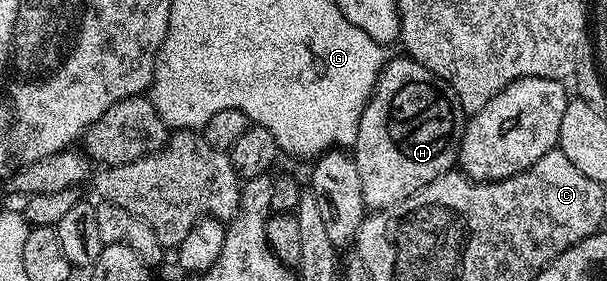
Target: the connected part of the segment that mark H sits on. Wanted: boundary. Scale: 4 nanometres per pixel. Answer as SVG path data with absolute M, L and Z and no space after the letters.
M410 56L403 58L392 57L383 65L383 72L379 75L379 80L375 84L375 90L371 93L371 98L367 102L367 107L361 112L361 124L357 128L355 145L353 147L353 157L357 164L357 176L361 178L361 196L363 205L368 211L386 210L389 206L396 206L398 202L404 202L409 196L413 196L422 186L428 186L437 176L446 174L448 170L456 165L459 152L459 135L461 133L461 119L465 111L459 104L459 98L453 92L453 88L445 80L441 80L429 68L425 68L420 62L416 62Z

